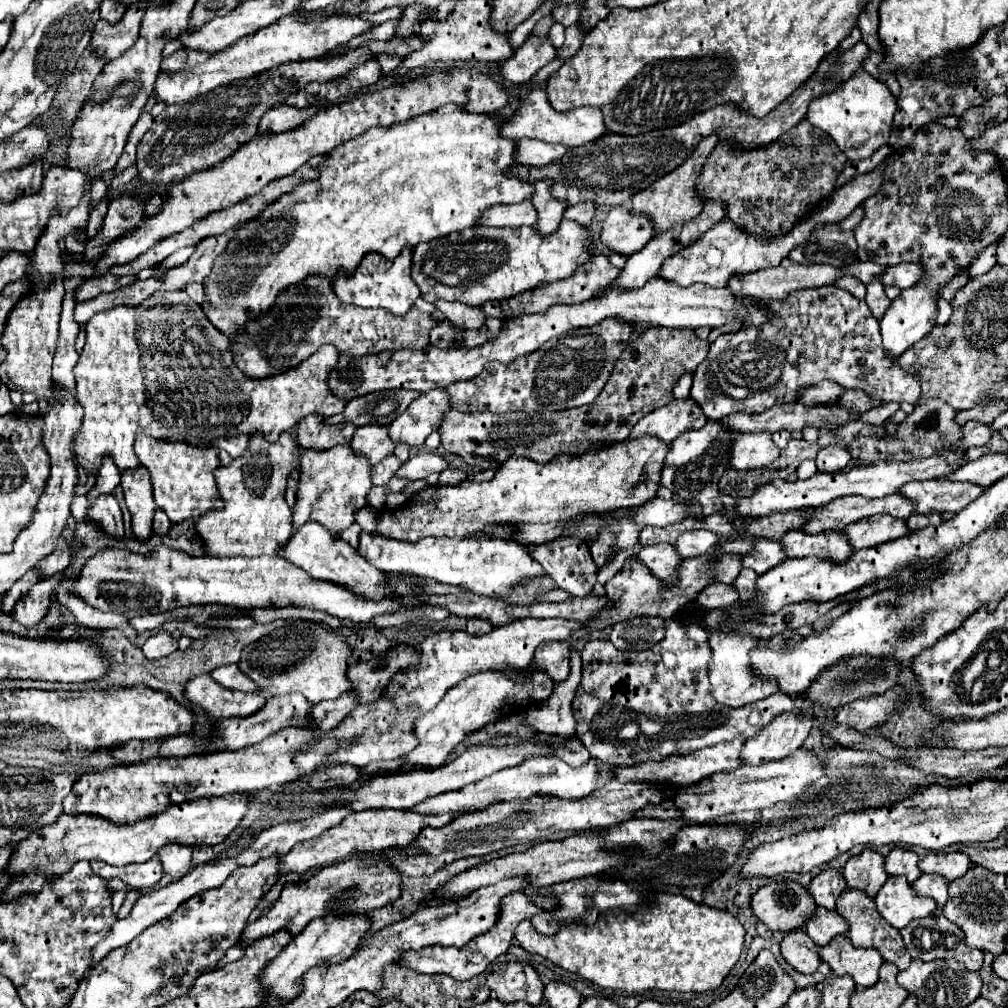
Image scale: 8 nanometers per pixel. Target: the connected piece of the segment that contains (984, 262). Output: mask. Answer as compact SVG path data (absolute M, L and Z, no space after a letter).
M994 244L992 248L986 248L986 252L984 252L982 256L978 256L976 264L974 264L974 266L968 270L968 280L978 278L980 274L988 272L988 270L990 270L994 264L996 264L996 244Z

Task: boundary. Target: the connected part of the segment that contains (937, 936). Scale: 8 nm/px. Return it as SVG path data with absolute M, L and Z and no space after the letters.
M936 910L932 916L928 918L922 918L922 920L912 920L906 928L900 930L902 938L904 938L904 944L906 944L906 950L910 952L912 958L916 960L924 960L924 962L932 962L932 960L958 960L962 962L968 970L972 972L978 972L982 968L982 958L984 958L984 952L982 950L972 950L966 946L966 936L964 932L952 924L940 910Z

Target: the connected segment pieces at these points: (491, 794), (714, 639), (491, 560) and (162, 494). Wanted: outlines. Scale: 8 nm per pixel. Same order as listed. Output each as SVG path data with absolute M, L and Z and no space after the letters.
M530 758L530 760L522 762L520 766L504 768L500 772L496 772L484 780L472 782L460 790L434 796L432 800L424 800L424 804L418 804L414 810L420 814L444 814L444 812L458 812L458 810L476 812L476 810L484 810L496 802L508 802L508 800L516 800L516 798L526 800L528 796L534 796L534 794L550 794L550 796L558 796L564 800L578 800L596 790L598 776L600 776L600 770L596 766L596 760L592 760L592 758L588 760L588 764L578 766L578 768L572 768L554 758Z
M710 632L710 648L712 648L712 664L710 664L710 684L712 684L712 696L716 696L716 702L732 706L732 708L740 708L744 704L754 704L774 692L778 692L778 684L776 678L762 678L752 670L752 662L750 662L750 650L752 648L760 648L760 646L768 646L772 650L784 650L786 648L796 648L800 642L804 640L802 634L794 632L790 638L778 634L774 638L754 638L750 634L744 632Z
M360 532L358 552L384 574L420 576L426 580L460 584L470 592L484 596L508 596L516 584L540 574L540 564L528 554L528 550L522 544L504 540L424 538L418 542L402 542Z
M138 430L134 450L136 450L140 464L150 470L154 502L158 508L162 508L168 514L170 522L198 520L204 512L218 510L224 506L216 480L214 480L214 468L220 466L218 452L214 448L192 446L186 442L158 440L146 434L144 430Z

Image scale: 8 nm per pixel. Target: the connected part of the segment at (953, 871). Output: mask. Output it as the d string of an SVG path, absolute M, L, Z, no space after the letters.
M932 852L920 860L920 870L926 874L940 874L948 880L962 878L972 862L962 852Z

